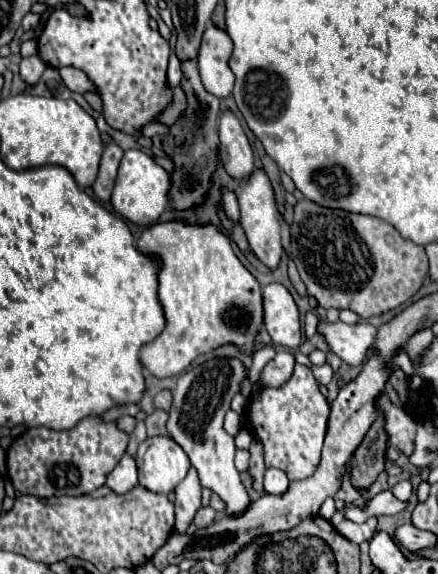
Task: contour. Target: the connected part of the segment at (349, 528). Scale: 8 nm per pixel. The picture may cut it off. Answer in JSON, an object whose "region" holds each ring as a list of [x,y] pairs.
{"region":[[[336,510],[330,521],[340,534],[358,545],[370,541],[376,532],[377,519],[374,516],[363,524],[357,524],[344,518],[342,512]]]}

